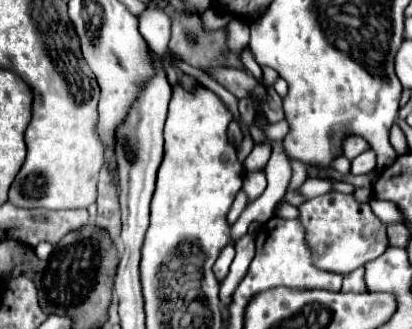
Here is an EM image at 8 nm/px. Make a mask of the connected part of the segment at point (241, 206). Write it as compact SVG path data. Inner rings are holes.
M241 190L241 192L237 194L237 198L235 198L233 206L231 206L231 212L227 215L227 221L230 225L232 225L237 218L241 216L241 212L247 208L247 204L249 204L249 198L247 198L247 194Z

